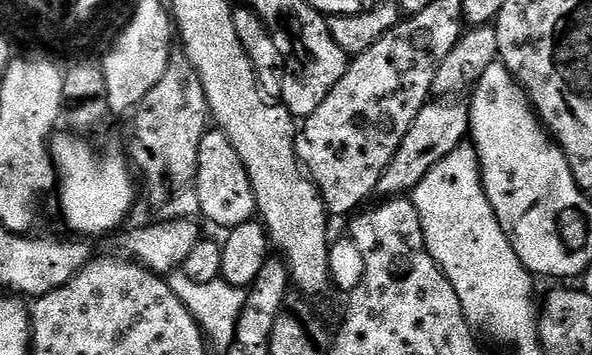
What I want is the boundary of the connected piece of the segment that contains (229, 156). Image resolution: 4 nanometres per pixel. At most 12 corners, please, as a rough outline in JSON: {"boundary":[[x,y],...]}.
{"boundary":[[220,130],[199,142],[197,204],[222,230],[254,215],[249,171]]}

